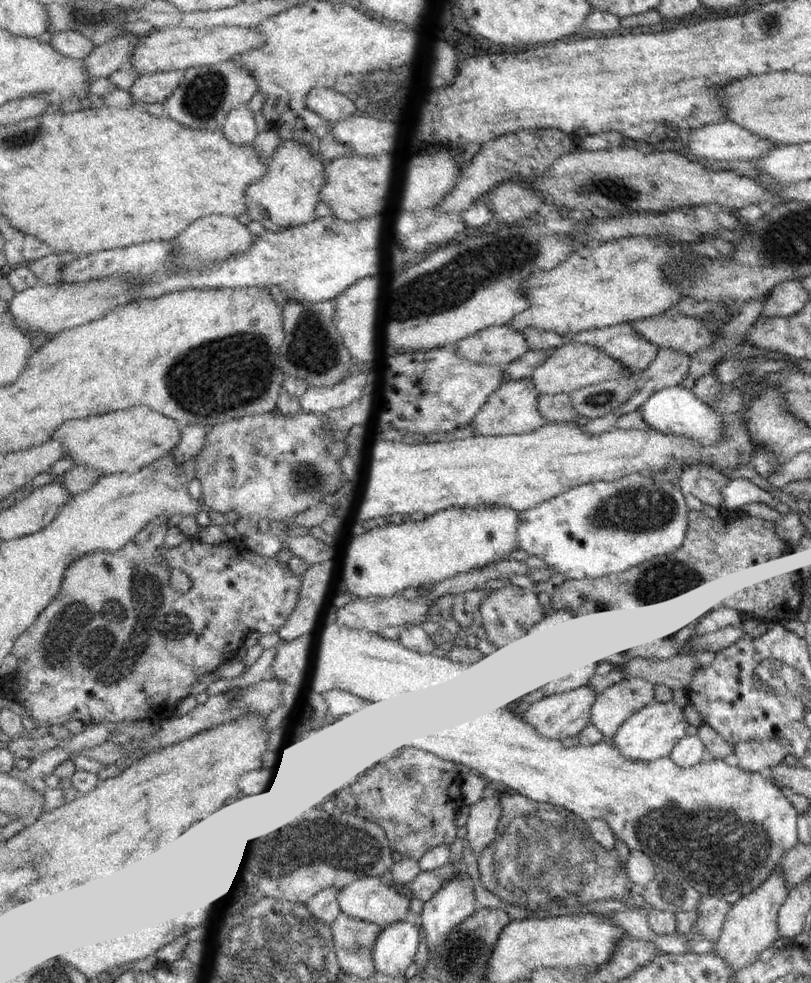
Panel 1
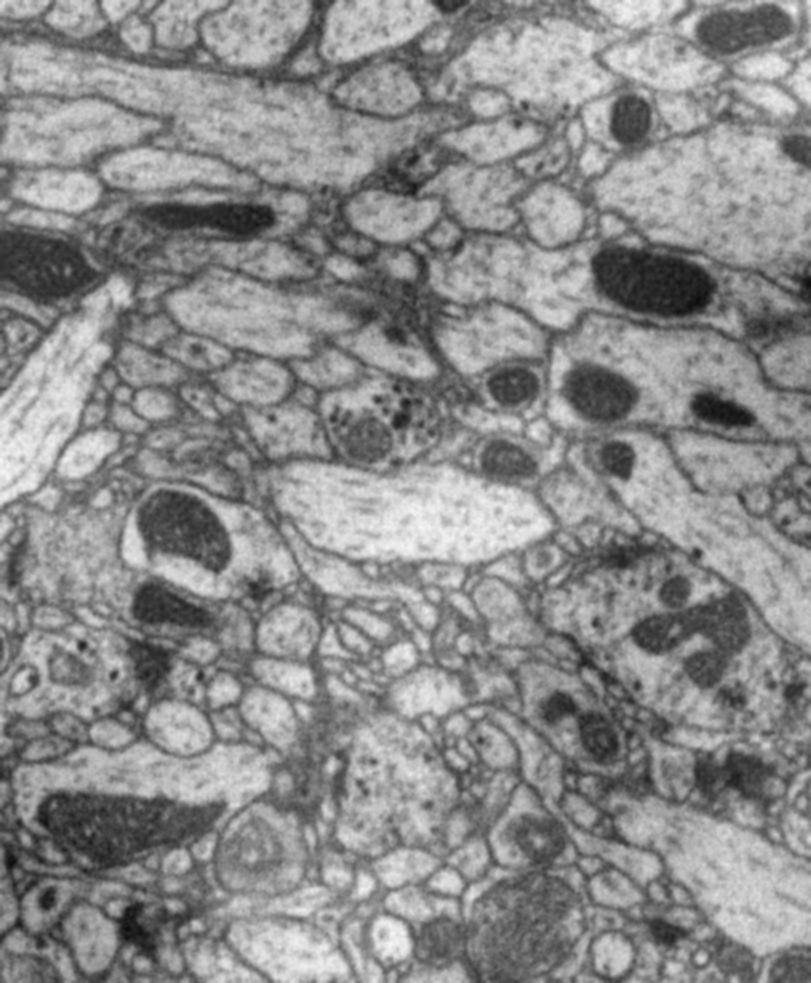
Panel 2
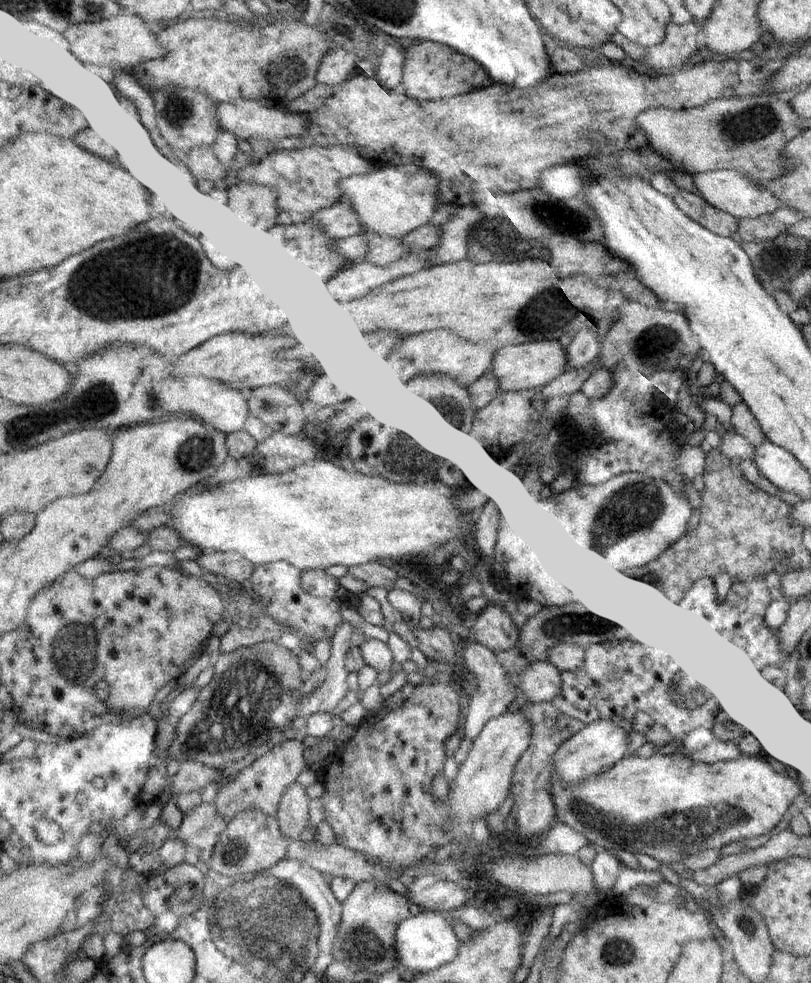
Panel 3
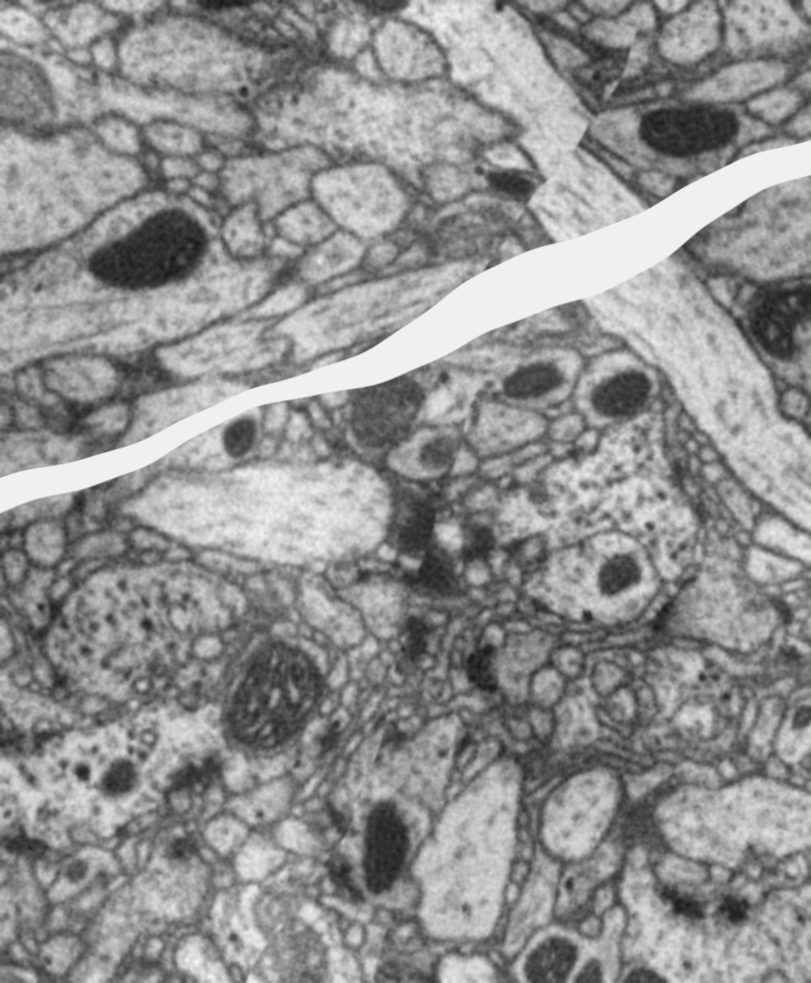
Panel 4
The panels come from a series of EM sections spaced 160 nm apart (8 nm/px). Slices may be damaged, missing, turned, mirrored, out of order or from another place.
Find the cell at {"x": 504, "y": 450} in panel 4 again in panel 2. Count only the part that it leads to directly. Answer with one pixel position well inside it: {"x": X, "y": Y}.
{"x": 262, "y": 382}

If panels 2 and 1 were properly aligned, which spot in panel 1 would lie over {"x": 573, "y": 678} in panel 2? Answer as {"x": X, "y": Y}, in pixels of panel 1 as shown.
{"x": 246, "y": 664}

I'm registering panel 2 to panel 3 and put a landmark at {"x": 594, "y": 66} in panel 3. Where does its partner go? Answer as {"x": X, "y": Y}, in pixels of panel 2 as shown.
{"x": 240, "y": 75}

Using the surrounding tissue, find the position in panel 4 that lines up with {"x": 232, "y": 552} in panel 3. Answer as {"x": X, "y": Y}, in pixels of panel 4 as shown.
{"x": 262, "y": 549}

